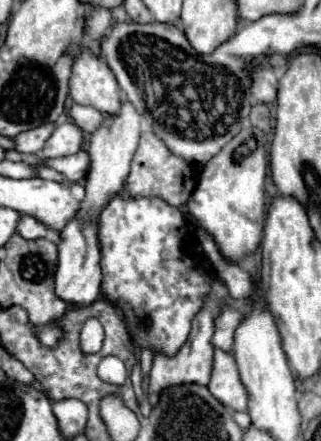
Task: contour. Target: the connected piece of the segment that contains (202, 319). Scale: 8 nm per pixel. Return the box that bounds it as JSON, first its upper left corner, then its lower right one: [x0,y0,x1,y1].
[149,297,219,407]

